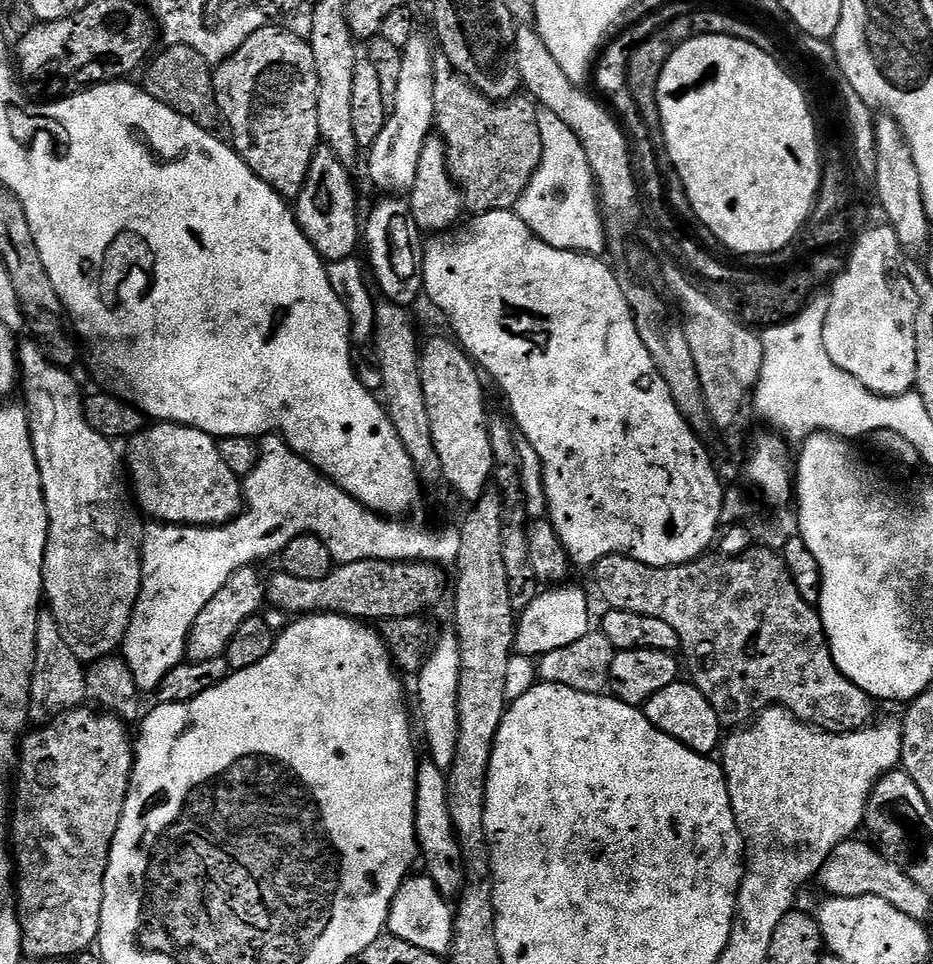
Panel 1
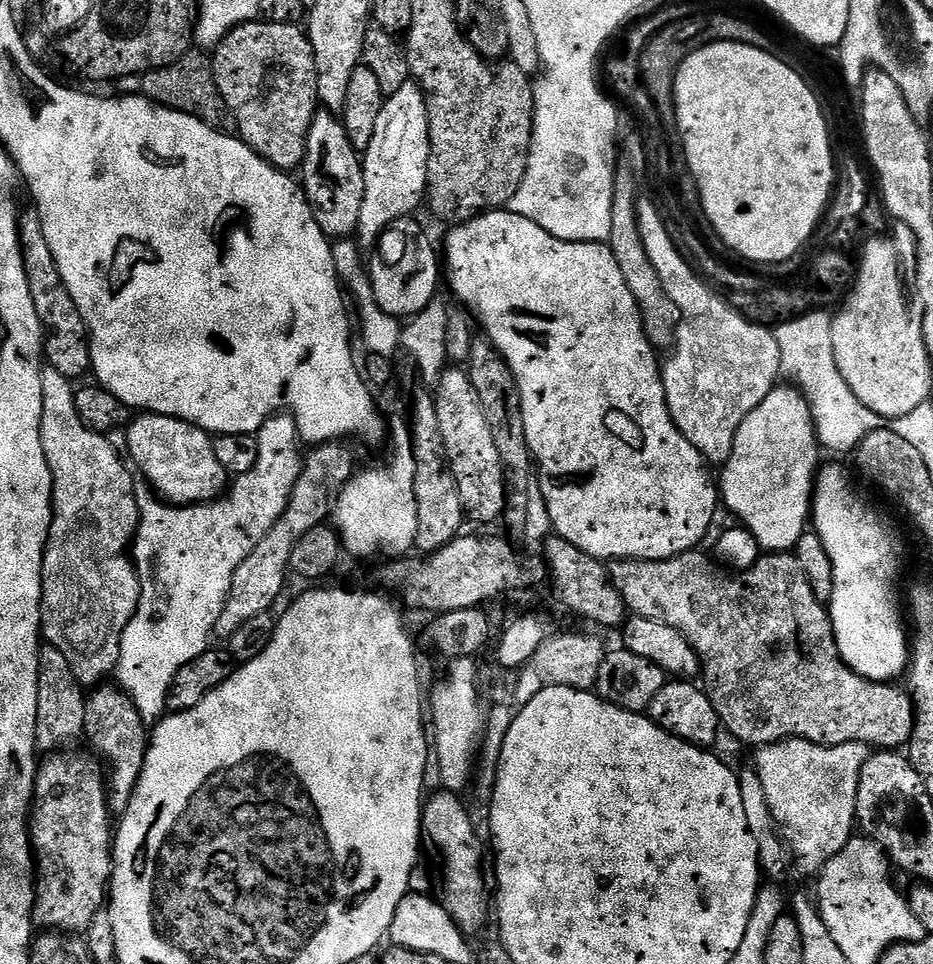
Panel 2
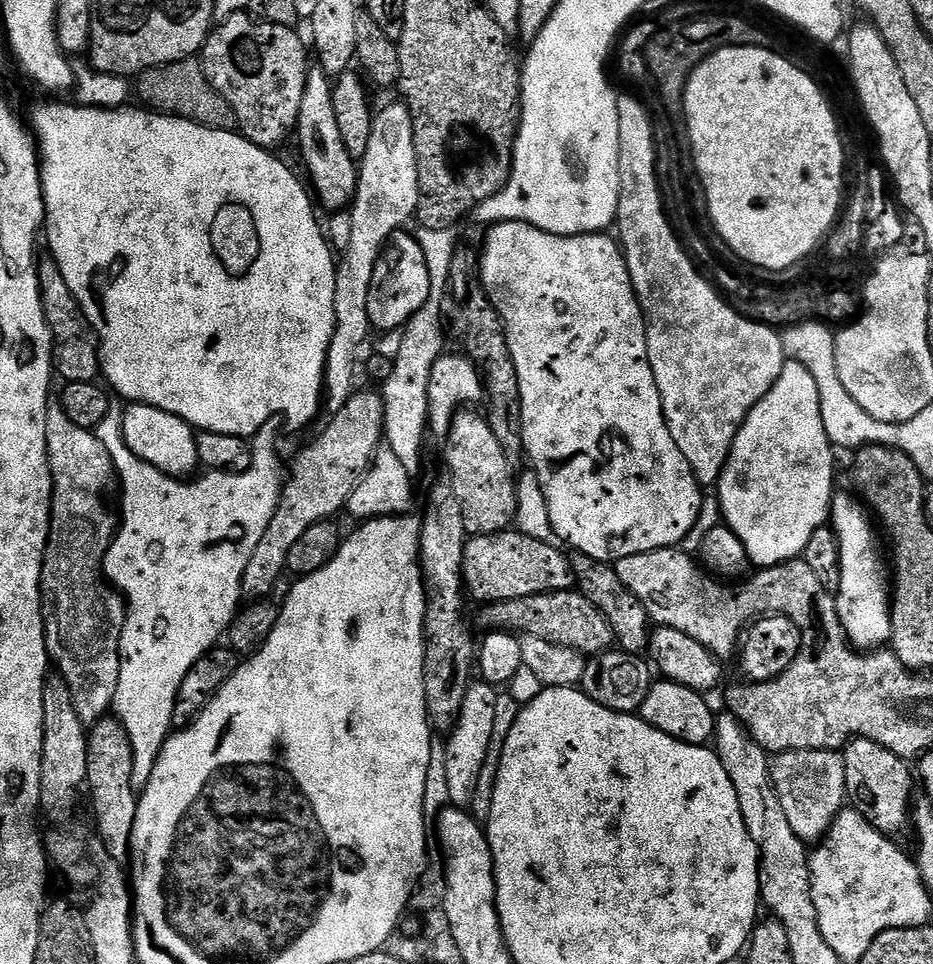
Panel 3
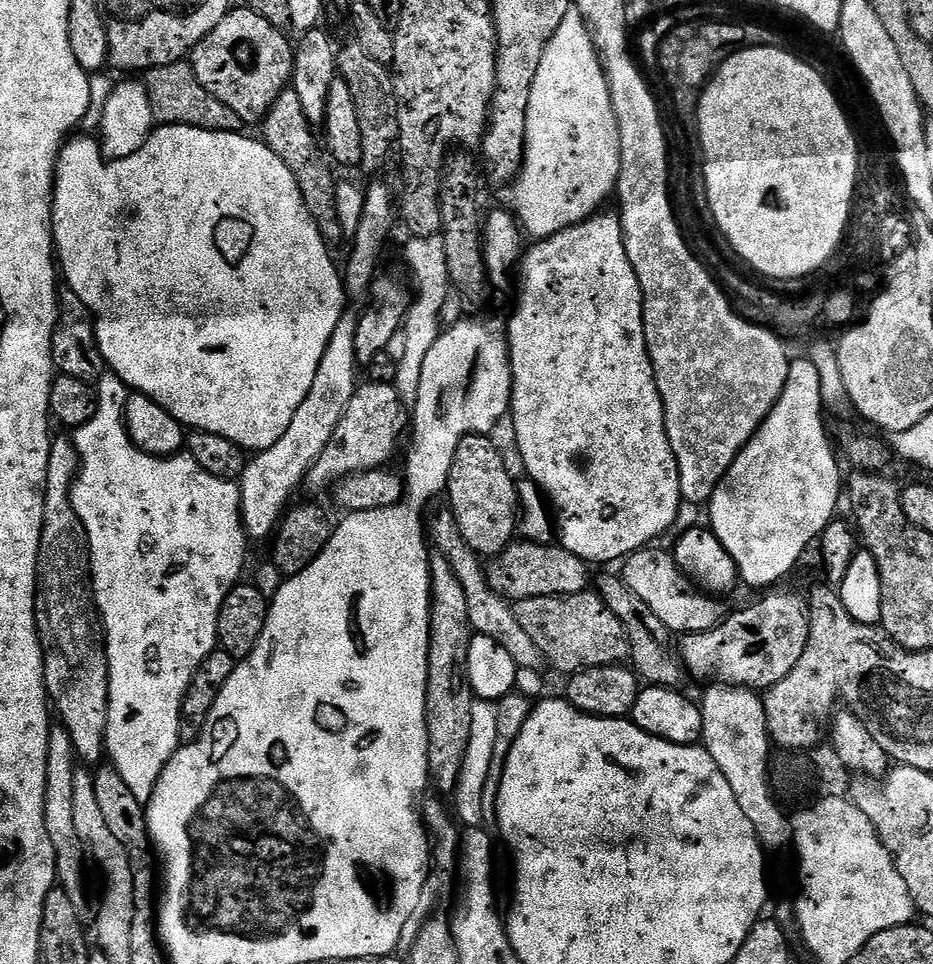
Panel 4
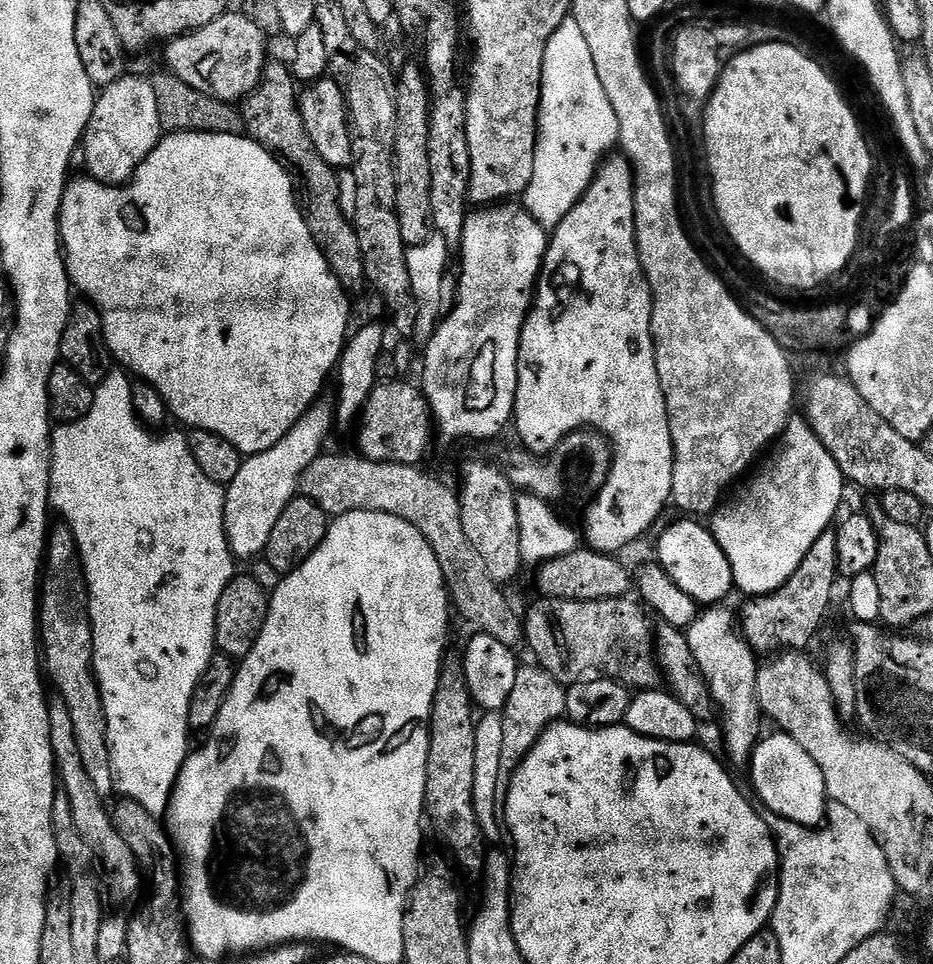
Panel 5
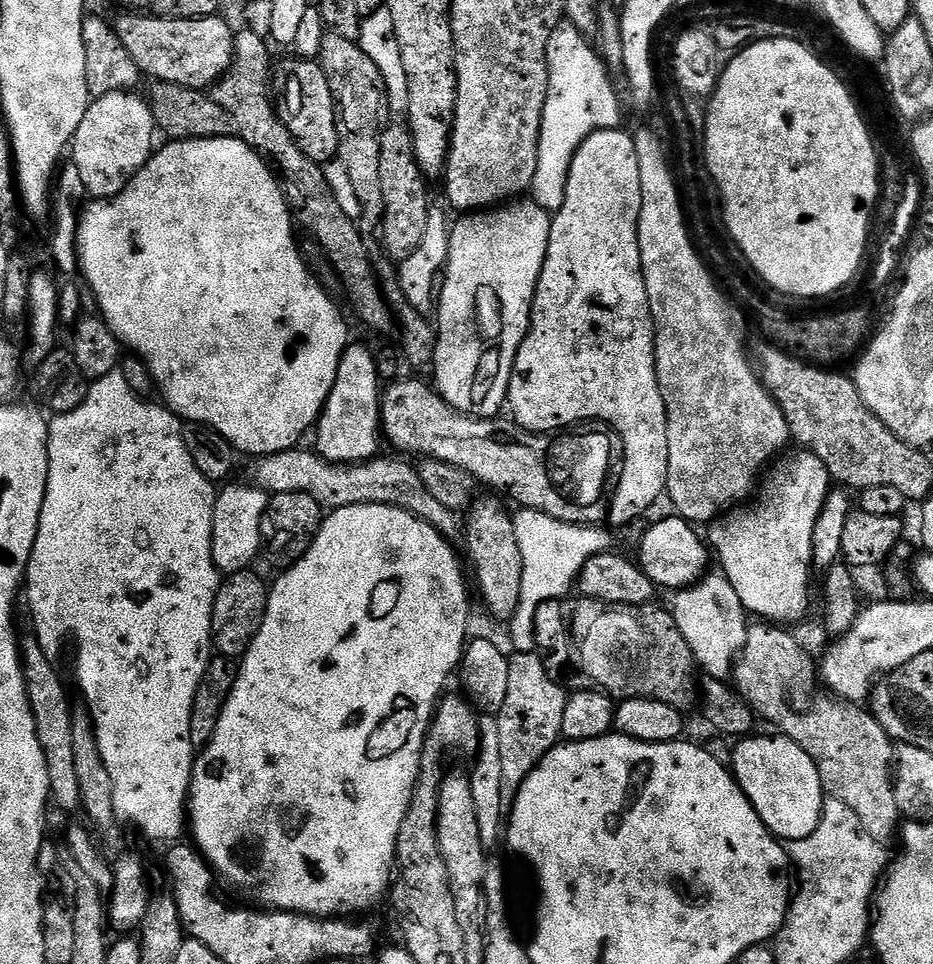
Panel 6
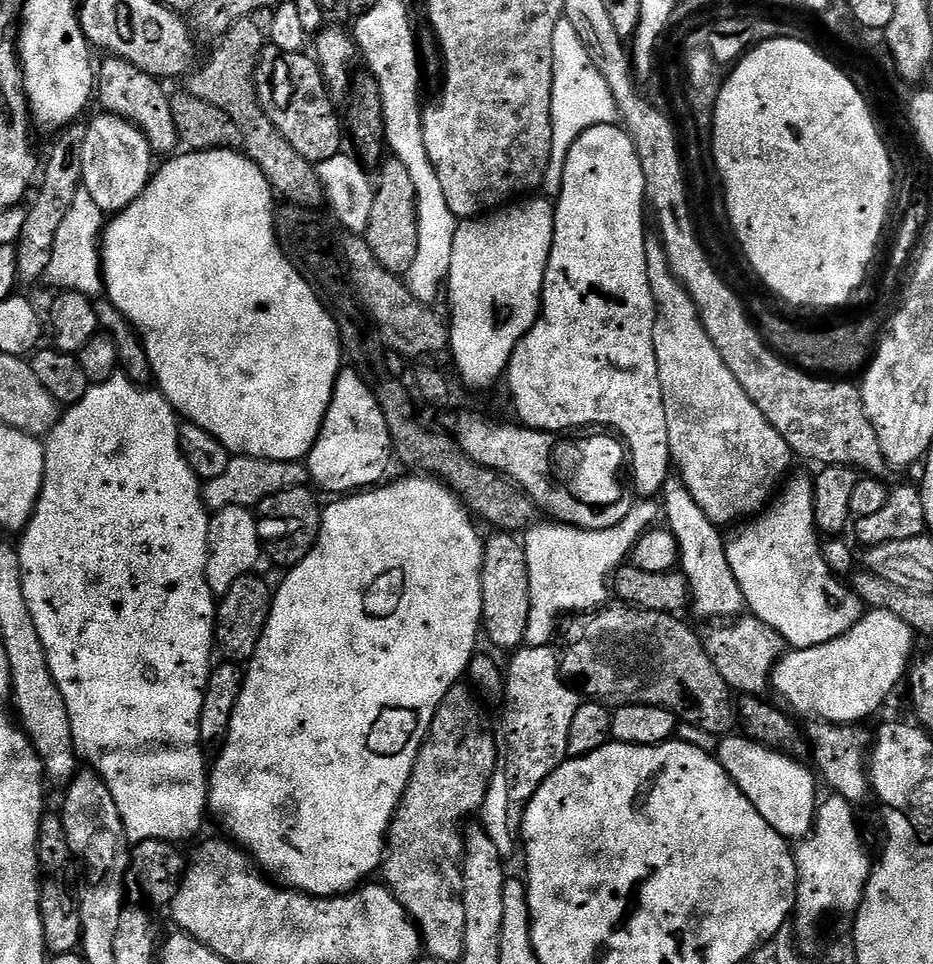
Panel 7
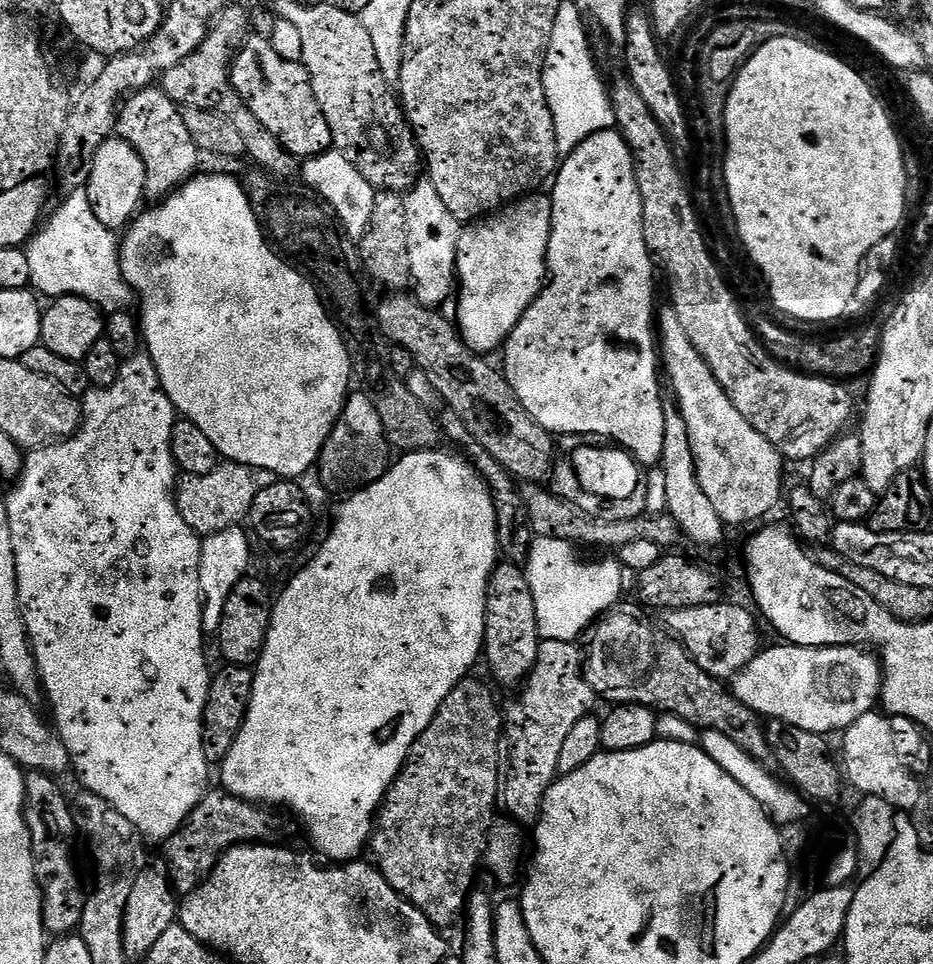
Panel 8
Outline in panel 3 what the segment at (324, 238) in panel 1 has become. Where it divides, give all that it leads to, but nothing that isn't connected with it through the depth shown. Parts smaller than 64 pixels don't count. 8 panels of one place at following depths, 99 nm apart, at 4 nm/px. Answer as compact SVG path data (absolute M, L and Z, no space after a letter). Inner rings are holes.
M318 66L309 67L306 90L302 93L302 110L298 110L294 133L295 139L300 139L300 154L308 167L308 176L312 179L311 191L319 207L324 207L328 214L345 211L351 205L356 198L356 187L360 181L358 162L350 154L350 150L346 150L346 142L342 142L342 134L338 130L332 85L333 81Z

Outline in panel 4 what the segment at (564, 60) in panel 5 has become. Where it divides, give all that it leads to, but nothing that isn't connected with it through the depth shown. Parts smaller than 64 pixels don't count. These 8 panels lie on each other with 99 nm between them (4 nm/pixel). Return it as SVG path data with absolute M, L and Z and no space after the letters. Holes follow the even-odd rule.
M573 10L566 14L562 26L550 38L546 50L542 54L542 62L538 62L538 70L534 74L534 82L530 86L530 98L526 106L526 138L524 139L524 159L519 176L511 181L510 189L504 196L504 200L510 206L510 211L516 217L521 229L528 232L532 238L543 238L553 236L570 226L582 223L589 216L595 216L605 207L604 199L610 197L616 191L616 183L620 177L620 163L622 162L622 150L620 149L620 139L618 138L618 122L614 118L614 106L610 102L610 90L608 89L608 79L604 76L604 68L600 64L600 55L596 53L596 48L592 44L592 36L588 33L588 28L584 24L584 19L580 13Z

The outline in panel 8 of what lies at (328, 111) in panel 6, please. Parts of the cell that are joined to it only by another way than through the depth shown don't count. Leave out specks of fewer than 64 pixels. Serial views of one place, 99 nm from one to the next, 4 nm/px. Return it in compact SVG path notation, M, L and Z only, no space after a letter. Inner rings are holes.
M249 35L232 62L232 85L238 90L242 102L246 102L250 114L254 114L254 118L282 142L291 156L321 156L332 148L330 126L326 126L322 106L318 106L318 98L314 98L310 74L301 61L282 58L282 54L274 50L271 40Z

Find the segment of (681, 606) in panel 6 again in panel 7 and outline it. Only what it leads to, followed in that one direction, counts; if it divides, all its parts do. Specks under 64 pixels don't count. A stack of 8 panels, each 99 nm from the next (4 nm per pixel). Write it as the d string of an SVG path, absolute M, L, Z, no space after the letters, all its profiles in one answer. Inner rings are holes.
M669 475L664 483L662 496L662 516L668 523L666 528L675 536L679 548L679 567L688 580L691 611L696 611L708 622L731 622L745 611L746 605L742 586L738 586L738 578L734 578L734 570L730 570L730 562L726 558L726 540L720 537L721 529L694 502L690 490L680 481L679 475Z

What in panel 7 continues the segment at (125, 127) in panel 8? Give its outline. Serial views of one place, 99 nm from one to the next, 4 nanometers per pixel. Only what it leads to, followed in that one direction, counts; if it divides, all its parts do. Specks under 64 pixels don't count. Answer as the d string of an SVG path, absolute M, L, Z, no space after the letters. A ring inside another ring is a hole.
M109 55L104 61L98 64L98 104L100 104L105 113L112 113L115 116L121 116L134 126L140 128L142 134L145 135L149 142L149 146L153 153L168 152L164 154L172 154L177 151L180 144L180 135L178 134L178 126L174 126L174 110L172 109L172 101L169 93L164 93L164 88L157 77L141 72L138 66L134 66L130 62L126 62L120 56Z

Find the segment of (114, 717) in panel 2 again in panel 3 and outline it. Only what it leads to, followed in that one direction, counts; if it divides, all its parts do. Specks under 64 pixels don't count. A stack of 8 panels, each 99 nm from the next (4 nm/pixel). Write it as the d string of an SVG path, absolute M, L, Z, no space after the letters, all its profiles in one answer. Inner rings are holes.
M105 718L88 728L86 754L86 796L92 799L92 812L100 830L99 843L114 859L124 862L132 850L132 830L136 817L138 790L134 786L134 750L126 730L115 718Z

